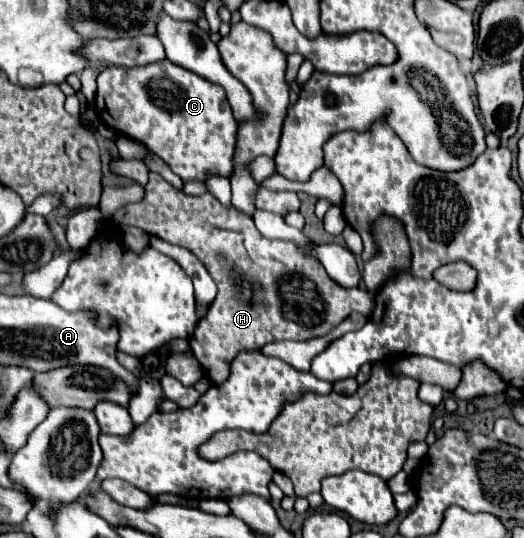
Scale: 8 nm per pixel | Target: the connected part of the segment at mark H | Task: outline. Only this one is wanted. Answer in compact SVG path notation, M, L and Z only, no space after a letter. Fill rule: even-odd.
M154 171L149 173L142 201L121 207L114 213L113 220L118 225L140 227L148 235L156 235L172 245L180 245L180 247L186 247L188 251L194 251L194 255L198 255L198 259L202 259L202 263L210 271L212 279L218 285L218 295L216 295L208 315L197 323L196 329L189 339L189 346L206 375L214 383L224 383L228 379L230 363L236 359L236 355L240 351L258 351L266 343L284 341L284 339L308 341L308 339L324 337L334 327L338 327L352 311L370 315L370 311L374 309L374 295L370 291L344 289L328 277L328 273L324 271L324 267L318 261L304 257L296 249L294 243L264 239L256 231L250 215L244 215L234 207L226 209L224 205L222 205L222 213L220 213L220 201L214 199L212 193L204 193L204 195L196 195L196 197L186 195L172 187ZM246 231L248 231L248 239L252 241L252 249L254 249L252 257L248 255L248 249L244 243Z

